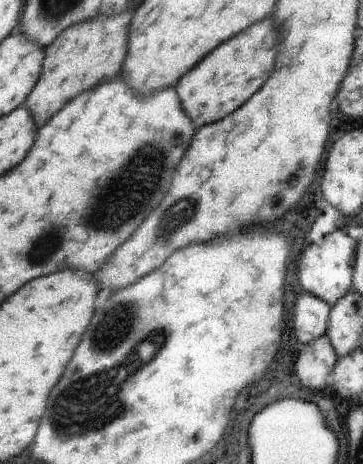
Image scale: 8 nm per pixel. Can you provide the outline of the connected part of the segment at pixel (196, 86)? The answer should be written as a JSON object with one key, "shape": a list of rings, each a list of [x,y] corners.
{"shape":[[[272,18],[256,22],[234,38],[226,40],[226,44],[218,44],[218,48],[214,48],[206,60],[200,60],[190,72],[186,72],[186,76],[182,76],[182,80],[178,80],[174,92],[177,92],[182,112],[186,110],[184,116],[194,120],[194,130],[224,118],[242,106],[262,86],[274,64],[272,58],[276,56],[276,36],[278,30],[274,28]]]}

